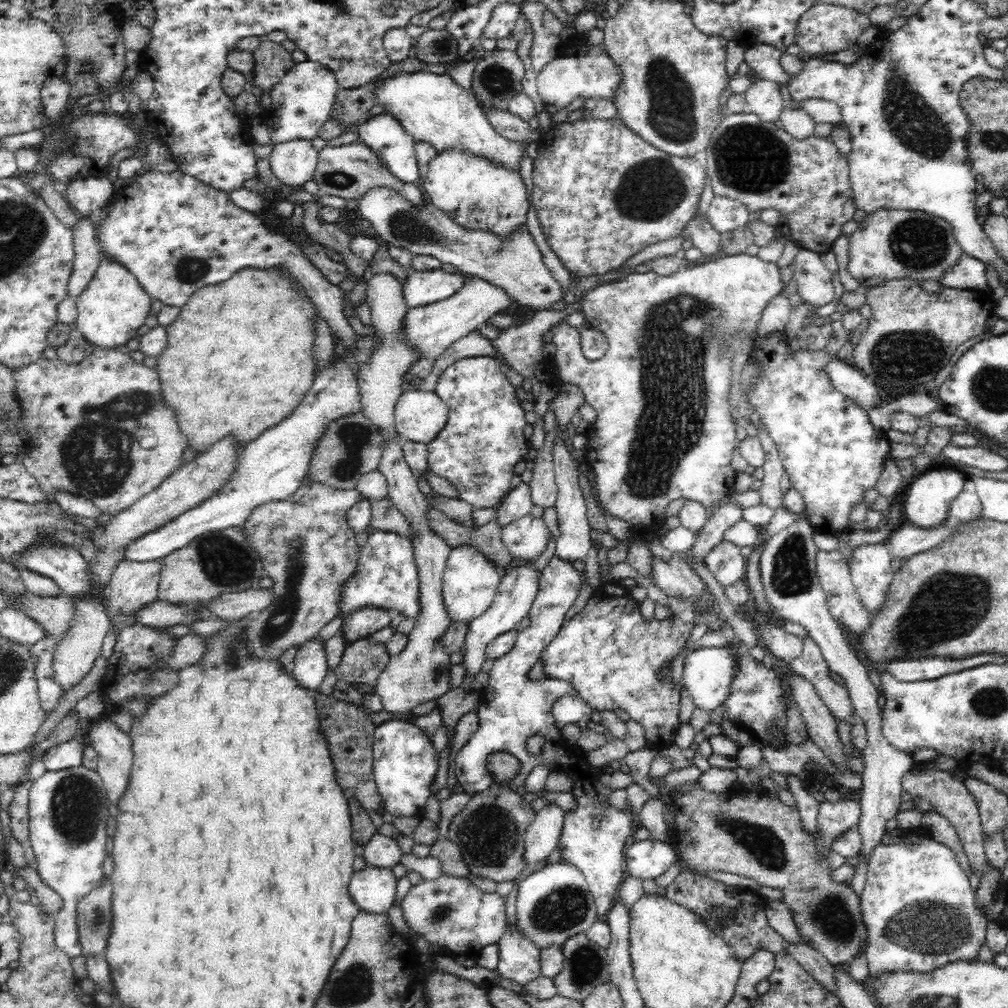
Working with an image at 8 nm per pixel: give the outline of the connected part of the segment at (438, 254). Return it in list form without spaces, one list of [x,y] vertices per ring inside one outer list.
[[[388,187],[372,188],[358,201],[362,217],[370,222],[377,236],[388,245],[409,250],[413,256],[432,256],[441,264],[452,264],[458,273],[462,273],[468,278],[476,277],[498,287],[516,304],[520,304],[524,308],[532,308],[534,312],[554,311],[554,304],[562,302],[562,298],[564,298],[564,289],[561,288],[560,282],[554,278],[552,272],[547,269],[546,264],[542,261],[541,250],[538,248],[536,239],[532,237],[532,233],[528,231],[527,223],[516,225],[515,229],[507,234],[507,237],[500,237],[500,235],[488,230],[465,229],[456,221],[452,221],[452,218],[433,206],[427,199],[420,206],[415,206]]]

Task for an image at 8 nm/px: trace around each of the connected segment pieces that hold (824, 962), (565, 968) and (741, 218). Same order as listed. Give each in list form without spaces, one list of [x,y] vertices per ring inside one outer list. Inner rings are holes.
[[[785,943],[784,949],[792,955],[803,966],[803,969],[812,978],[828,991],[828,994],[834,994],[838,997],[840,989],[838,989],[838,979],[836,979],[837,965],[828,961],[818,950],[804,945],[798,947]]]
[[[585,933],[568,938],[561,946],[563,954],[562,970],[551,979],[557,988],[557,994],[582,1003],[600,984],[611,982],[606,949],[590,942]]]
[[[716,193],[713,195],[707,218],[718,234],[730,232],[749,223],[750,212],[742,203]]]

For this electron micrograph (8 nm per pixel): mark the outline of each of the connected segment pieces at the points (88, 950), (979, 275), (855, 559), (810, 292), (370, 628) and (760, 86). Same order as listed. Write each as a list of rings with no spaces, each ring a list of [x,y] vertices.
[[[104,878],[77,905],[77,926],[82,956],[103,953],[111,929],[111,882]]]
[[[964,253],[940,283],[946,288],[987,292],[986,272],[987,267],[979,259]]]
[[[886,542],[866,543],[852,548],[852,555],[848,559],[849,567],[853,570],[851,579],[860,601],[871,614],[885,601],[893,579],[891,559]]]
[[[799,247],[794,260],[786,267],[796,283],[796,293],[803,301],[824,306],[834,300],[832,275],[820,259],[820,254]]]
[[[360,608],[343,619],[341,632],[345,641],[352,643],[368,638],[374,632],[388,626],[390,622],[389,614],[379,608]]]
[[[753,78],[745,95],[748,113],[756,113],[764,122],[779,120],[785,106],[784,98],[776,82]]]

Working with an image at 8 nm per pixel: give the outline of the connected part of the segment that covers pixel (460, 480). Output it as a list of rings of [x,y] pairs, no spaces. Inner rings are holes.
[[[475,356],[463,358],[462,360],[453,362],[444,370],[444,374],[441,374],[435,393],[444,401],[444,403],[446,403],[446,406],[448,406],[449,418],[444,430],[441,430],[440,434],[437,434],[436,438],[427,444],[429,470],[450,481],[450,483],[456,487],[457,492],[460,493],[460,499],[470,503],[477,509],[493,507],[502,502],[502,498],[511,490],[510,480],[514,478],[514,466],[516,466],[520,460],[523,460],[522,456],[524,456],[526,451],[531,447],[529,441],[526,440],[527,437],[522,434],[522,429],[525,426],[526,420],[524,419],[525,413],[523,412],[522,407],[520,407],[521,401],[516,397],[516,389],[512,388],[508,379],[504,376],[504,373],[501,371],[501,365],[498,362],[496,364],[484,364],[484,357],[485,356]]]

